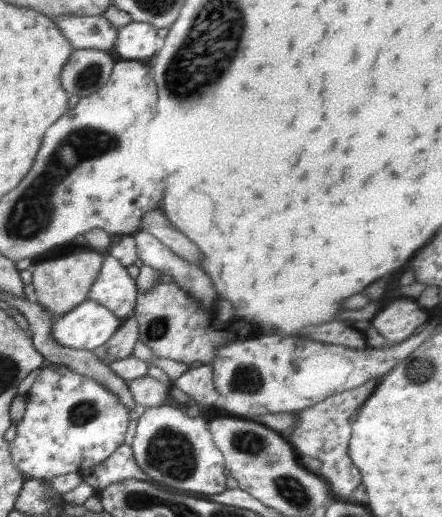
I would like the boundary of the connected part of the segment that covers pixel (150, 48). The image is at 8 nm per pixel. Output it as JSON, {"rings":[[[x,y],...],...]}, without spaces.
{"rings":[[[132,21],[119,29],[114,49],[124,60],[153,59],[161,42],[157,30],[150,23]]]}

